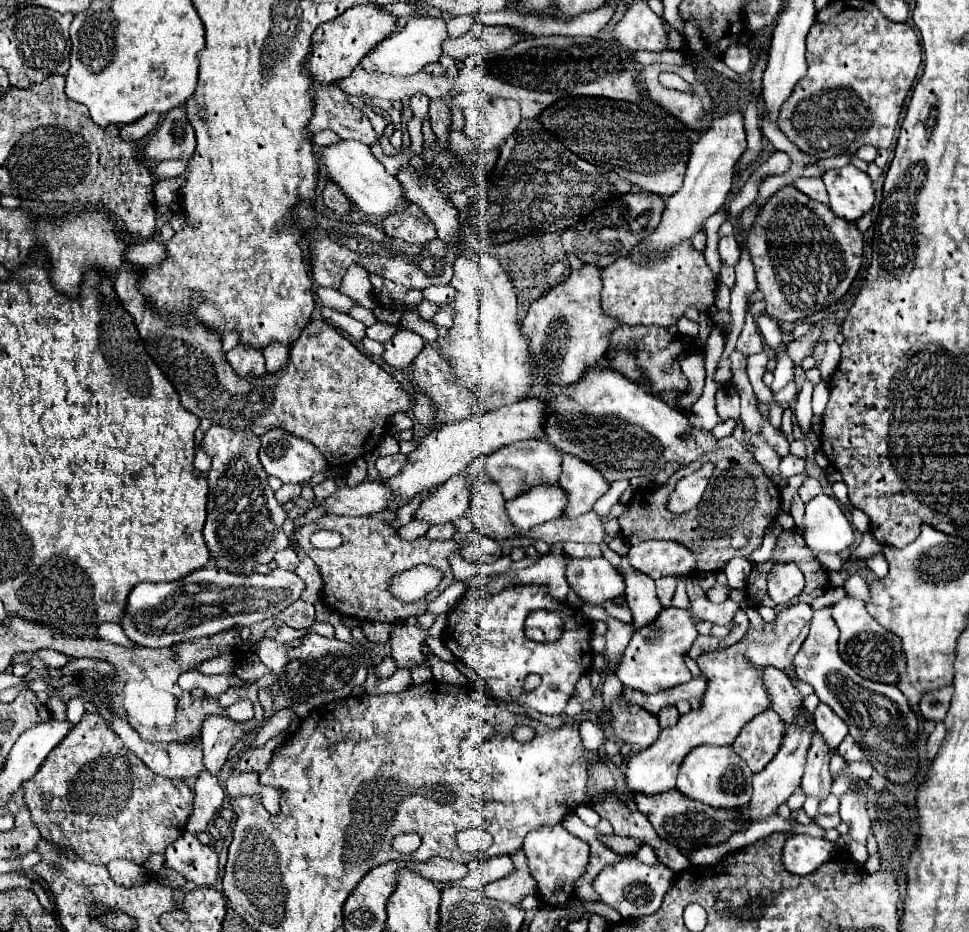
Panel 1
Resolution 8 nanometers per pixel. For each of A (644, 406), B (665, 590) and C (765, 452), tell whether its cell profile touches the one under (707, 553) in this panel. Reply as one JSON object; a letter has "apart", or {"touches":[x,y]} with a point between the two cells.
{"A":{"touches":[716,451]},"B":"apart","C":{"touches":[763,469]}}

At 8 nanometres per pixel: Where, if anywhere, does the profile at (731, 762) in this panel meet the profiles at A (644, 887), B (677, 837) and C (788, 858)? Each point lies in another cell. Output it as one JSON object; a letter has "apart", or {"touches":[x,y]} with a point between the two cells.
{"A":"apart","B":{"touches":[707,803]},"C":"apart"}

